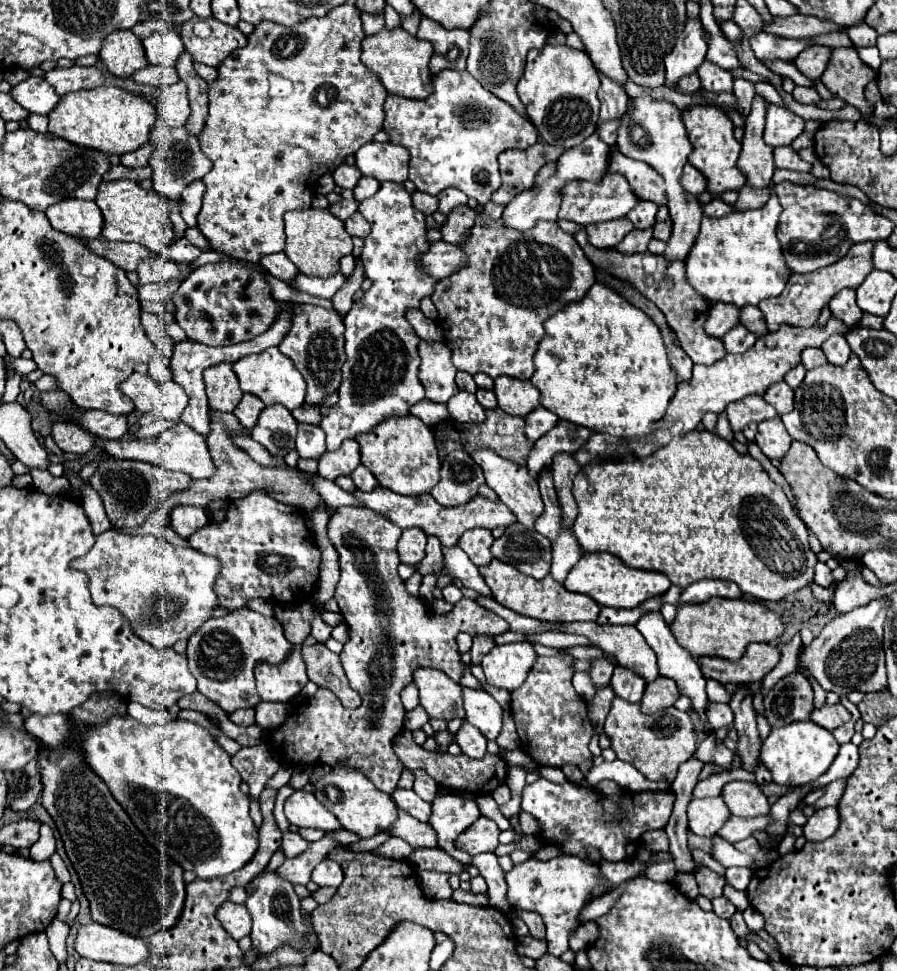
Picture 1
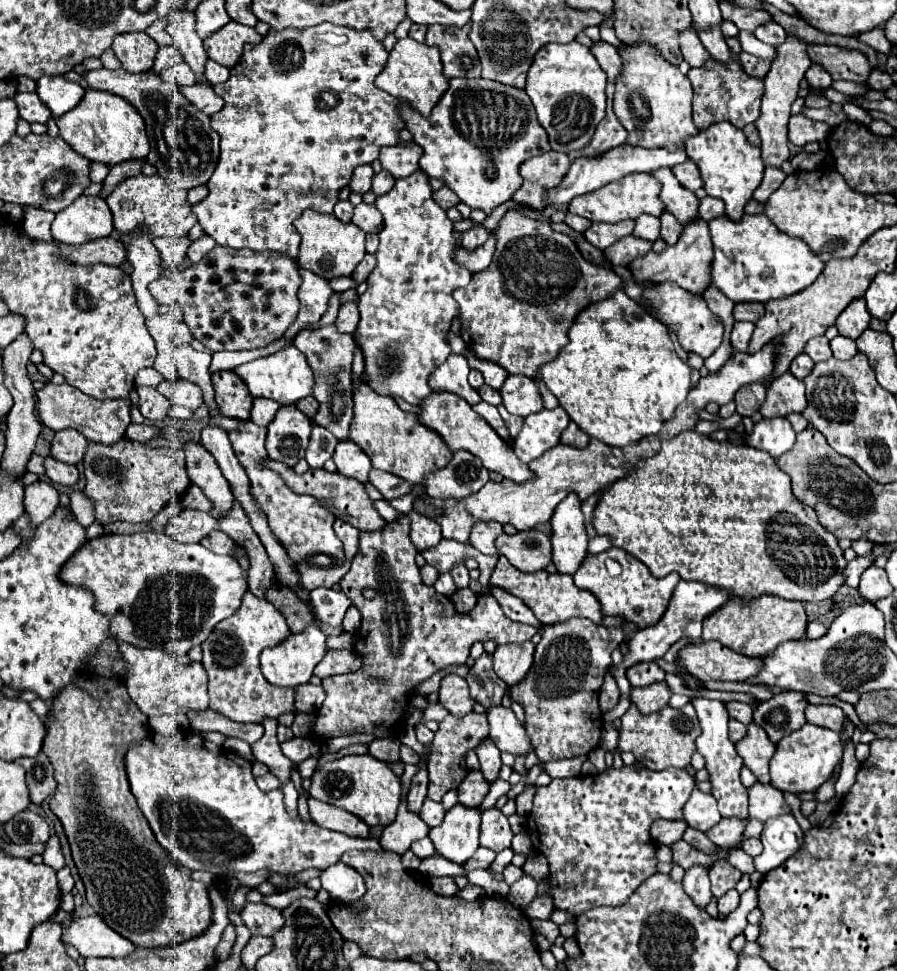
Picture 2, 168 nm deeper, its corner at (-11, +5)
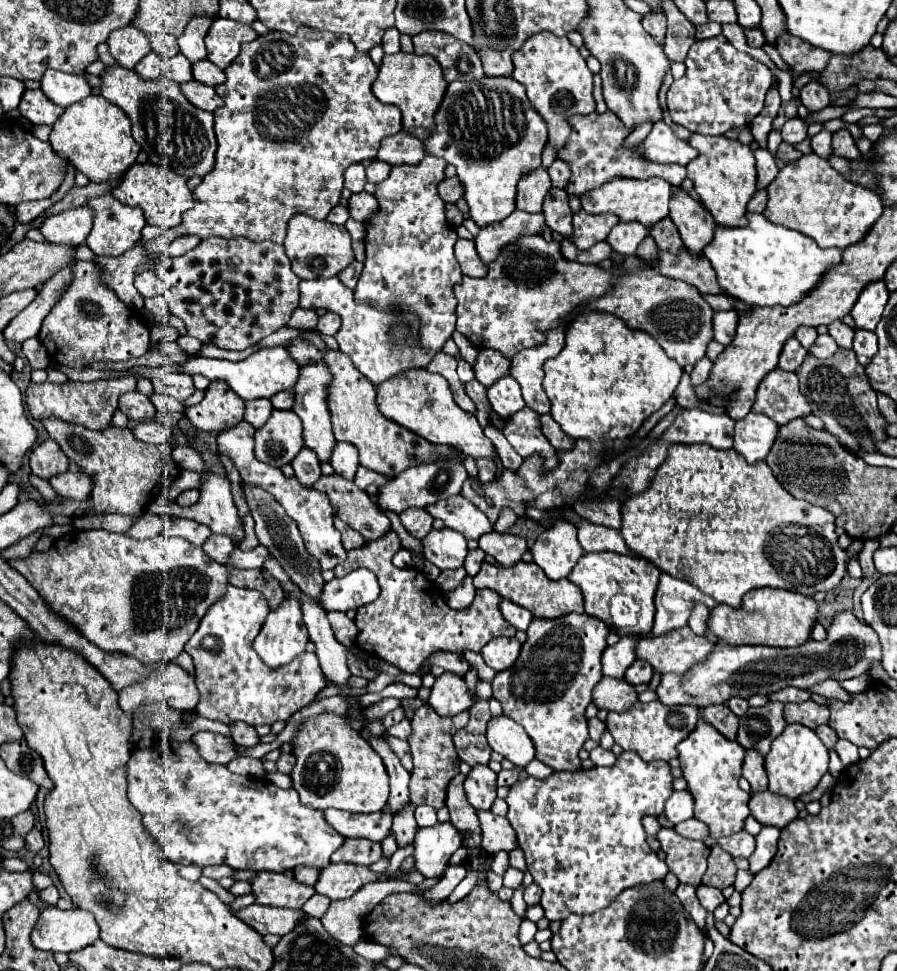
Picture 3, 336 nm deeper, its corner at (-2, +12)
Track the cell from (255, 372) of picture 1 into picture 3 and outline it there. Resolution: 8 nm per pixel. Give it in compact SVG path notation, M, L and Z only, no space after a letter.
M269 347L269 349L259 349L251 353L243 361L223 361L223 359L191 359L183 363L183 369L187 373L201 373L209 381L223 381L227 383L229 389L233 389L243 401L253 401L253 399L269 399L271 395L291 389L295 381L299 379L299 369L297 363L289 357L285 347Z

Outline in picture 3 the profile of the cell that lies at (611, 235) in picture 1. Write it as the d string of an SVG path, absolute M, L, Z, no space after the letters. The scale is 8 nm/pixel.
M587 211L573 213L573 235L569 237L577 249L589 249L599 241L605 241L609 231L619 223L617 215L591 215Z

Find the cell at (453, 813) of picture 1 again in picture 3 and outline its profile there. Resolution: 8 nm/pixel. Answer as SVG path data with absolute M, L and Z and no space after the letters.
M437 823L417 831L413 841L415 871L425 879L441 877L449 857L461 847L461 835L451 823Z

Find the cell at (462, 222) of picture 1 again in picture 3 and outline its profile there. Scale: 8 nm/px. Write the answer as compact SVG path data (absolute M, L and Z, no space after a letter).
M459 239L455 243L455 255L457 255L457 261L461 265L463 275L467 275L467 277L485 277L487 275L487 265L481 263L473 241Z

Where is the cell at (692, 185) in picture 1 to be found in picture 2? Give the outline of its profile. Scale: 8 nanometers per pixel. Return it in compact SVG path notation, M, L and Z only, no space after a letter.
M686 160L686 162L678 164L678 166L674 166L672 172L676 174L678 182L680 182L682 186L686 186L688 190L696 192L698 188L702 188L702 176L700 176L700 170L698 170L698 166L696 166L694 162Z

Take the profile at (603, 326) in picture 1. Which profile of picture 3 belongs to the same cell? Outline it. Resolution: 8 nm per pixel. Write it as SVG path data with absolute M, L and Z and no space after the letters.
M601 311L581 313L567 329L563 351L545 363L543 389L551 401L551 415L561 429L573 439L587 441L615 441L631 437L643 421L659 411L679 385L683 369L657 347L657 341L645 331L629 331L629 327L615 315Z

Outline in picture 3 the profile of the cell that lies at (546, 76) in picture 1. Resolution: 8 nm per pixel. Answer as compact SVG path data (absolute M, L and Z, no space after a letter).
M537 33L529 37L523 47L513 53L513 67L513 79L525 85L531 105L549 125L549 141L545 145L541 163L545 169L549 169L549 163L553 163L555 159L555 151L563 147L565 139L571 133L567 119L595 111L595 101L591 95L593 73L589 71L585 59L579 55L577 47L573 47L567 37L557 37L553 33Z

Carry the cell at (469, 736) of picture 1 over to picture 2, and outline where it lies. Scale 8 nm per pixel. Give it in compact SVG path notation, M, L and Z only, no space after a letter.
M486 736L478 746L476 746L476 754L480 758L480 770L484 774L484 778L488 782L494 782L498 778L500 772L500 750L498 746L494 746L494 742L490 742L490 736Z

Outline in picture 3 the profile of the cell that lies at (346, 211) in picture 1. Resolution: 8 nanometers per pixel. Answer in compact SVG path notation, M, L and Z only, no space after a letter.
M345 205L333 207L331 213L329 213L329 217L327 217L327 221L329 221L329 223L335 223L335 225L345 225L347 219L349 219L349 211L347 211Z

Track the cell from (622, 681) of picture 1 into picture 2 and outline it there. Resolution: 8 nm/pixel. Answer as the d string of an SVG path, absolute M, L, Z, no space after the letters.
M638 662L626 670L626 676L634 688L644 688L654 682L664 680L664 670L658 668L654 662Z

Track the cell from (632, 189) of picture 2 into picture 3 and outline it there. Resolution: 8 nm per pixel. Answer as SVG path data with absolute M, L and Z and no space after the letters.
M613 179L611 183L605 183L585 195L581 195L581 205L587 213L613 213L621 221L637 221L643 227L651 229L661 219L669 217L669 199L673 195L673 187L665 179Z

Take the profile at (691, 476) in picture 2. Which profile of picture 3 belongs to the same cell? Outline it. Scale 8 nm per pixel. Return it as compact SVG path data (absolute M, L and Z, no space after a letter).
M671 445L665 463L657 469L653 485L645 493L633 495L629 501L625 501L623 507L621 507L621 515L623 515L621 535L623 535L623 539L625 539L625 543L631 551L635 551L637 555L641 555L647 561L655 563L661 571L669 573L671 577L679 577L679 579L685 579L687 583L695 585L701 593L713 597L717 603L725 603L725 605L731 605L731 607L741 607L743 595L751 589L761 589L761 587L787 589L787 591L797 591L797 593L803 593L803 595L813 595L813 593L819 593L819 591L831 591L841 583L841 579L845 577L845 571L847 571L849 553L845 549L841 549L839 543L837 543L835 515L829 513L823 507L817 507L817 505L811 505L807 501L795 499L775 479L775 475L767 467L767 463L757 461L757 463L751 465L741 455L737 455L737 451L733 451L733 449L719 451L719 449L713 449L709 445Z

